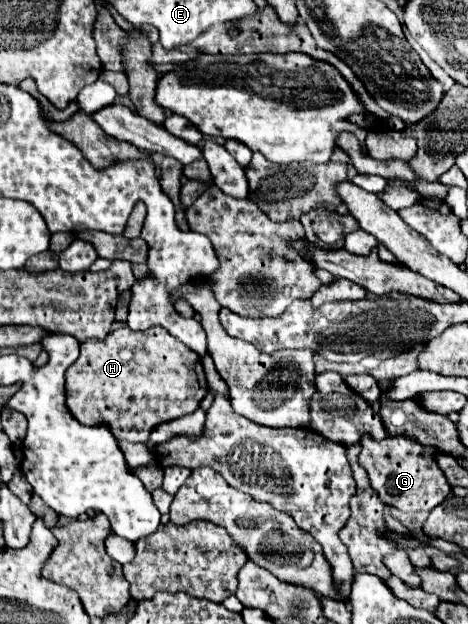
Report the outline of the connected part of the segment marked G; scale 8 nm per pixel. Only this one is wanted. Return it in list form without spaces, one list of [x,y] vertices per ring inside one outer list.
[[[366,436],[360,440],[358,462],[368,472],[372,488],[378,492],[382,502],[406,512],[430,512],[450,496],[450,484],[436,464],[438,454],[440,450],[436,450],[436,446],[424,446],[414,438],[386,436],[378,442],[372,436]]]

